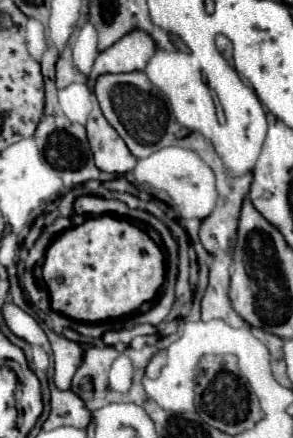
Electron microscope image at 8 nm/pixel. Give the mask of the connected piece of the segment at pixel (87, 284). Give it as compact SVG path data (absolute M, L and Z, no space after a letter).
M101 215L69 227L47 249L43 263L43 281L49 291L51 307L57 313L85 323L97 323L135 311L153 299L163 283L163 253L125 219Z

